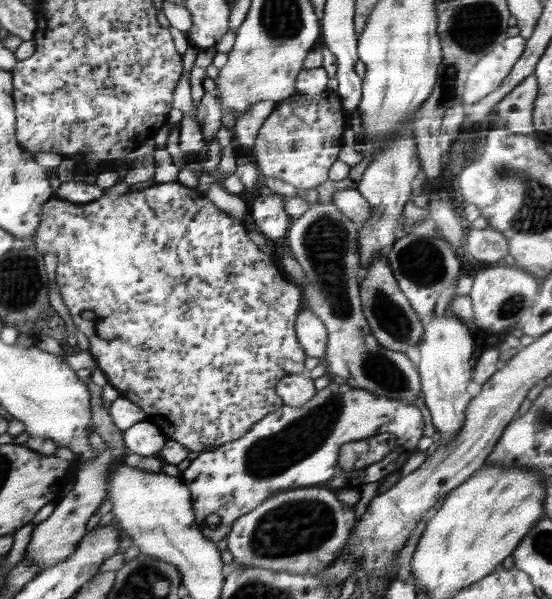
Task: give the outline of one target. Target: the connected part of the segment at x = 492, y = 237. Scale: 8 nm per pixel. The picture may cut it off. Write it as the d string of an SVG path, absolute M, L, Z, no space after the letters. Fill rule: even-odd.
M492 227L471 229L465 241L468 252L478 260L497 263L508 254L507 238L503 232Z

